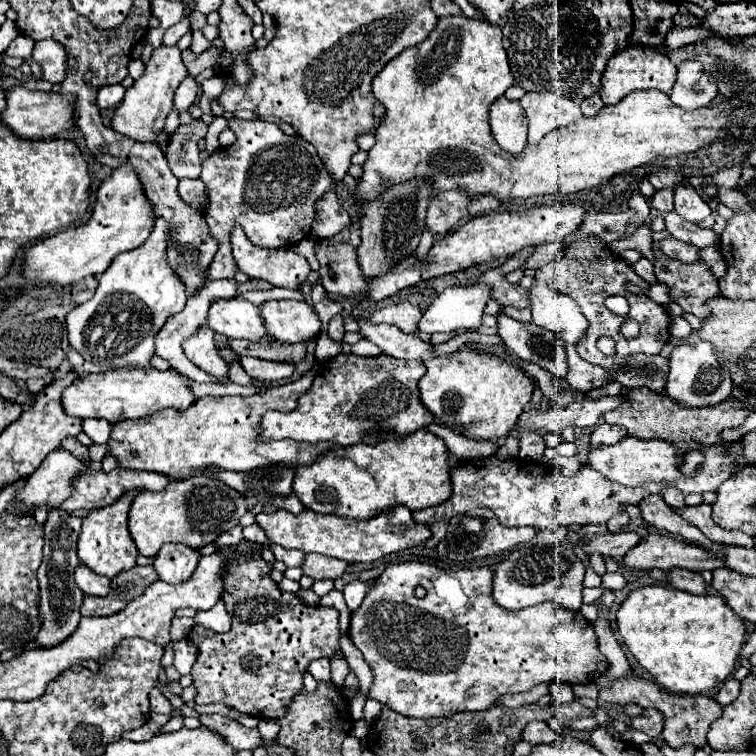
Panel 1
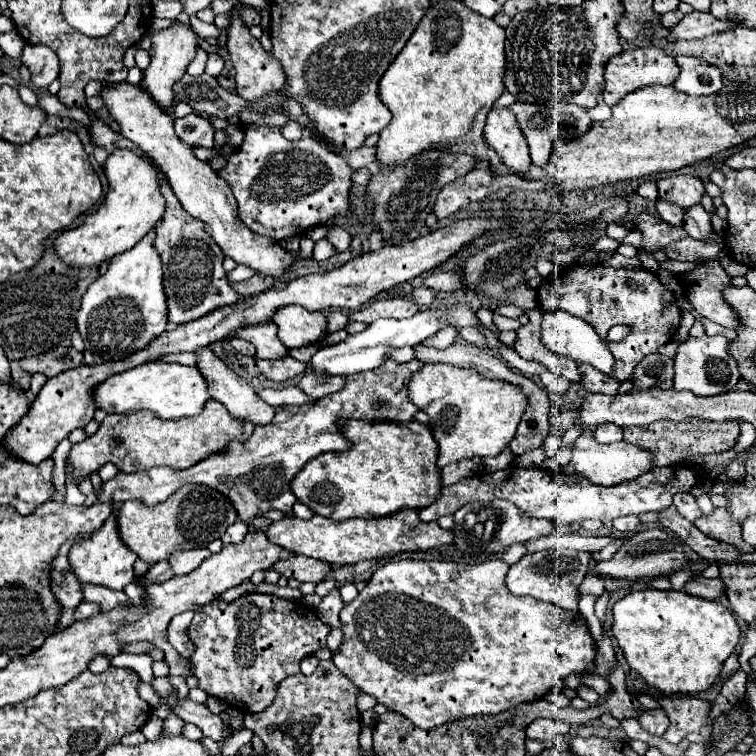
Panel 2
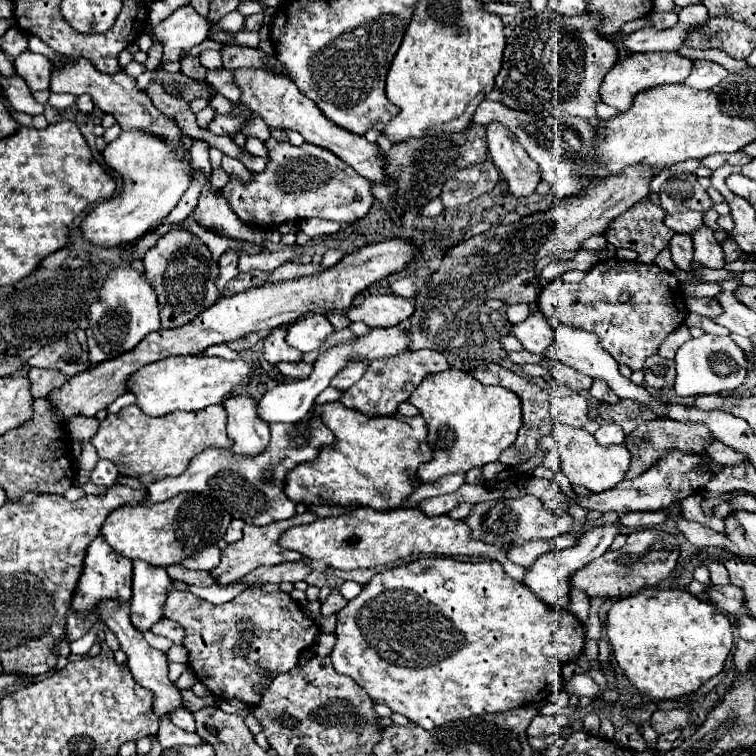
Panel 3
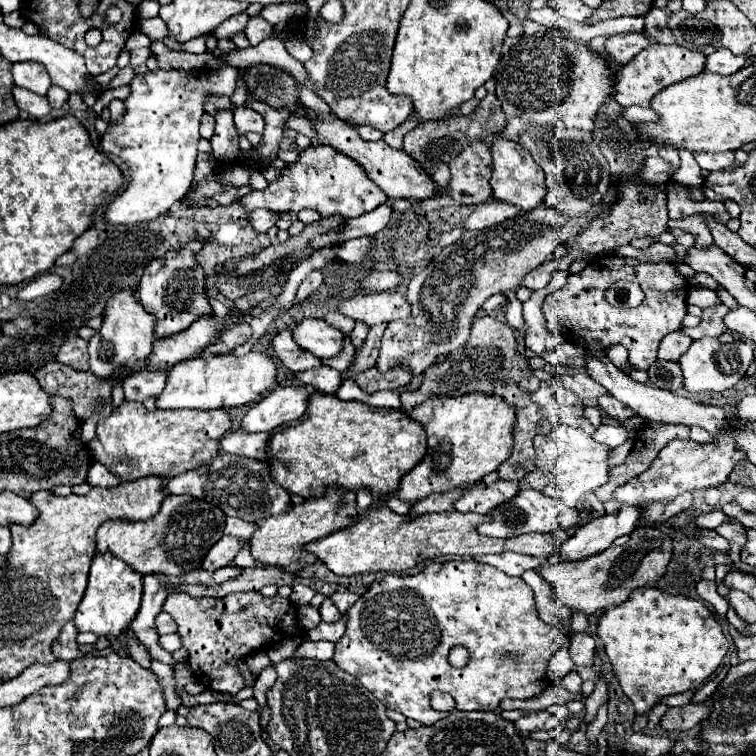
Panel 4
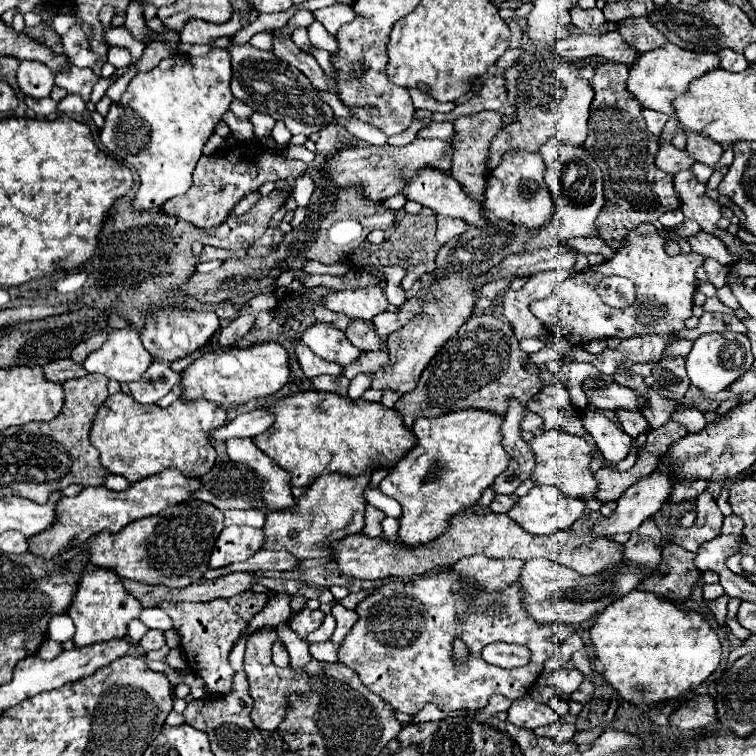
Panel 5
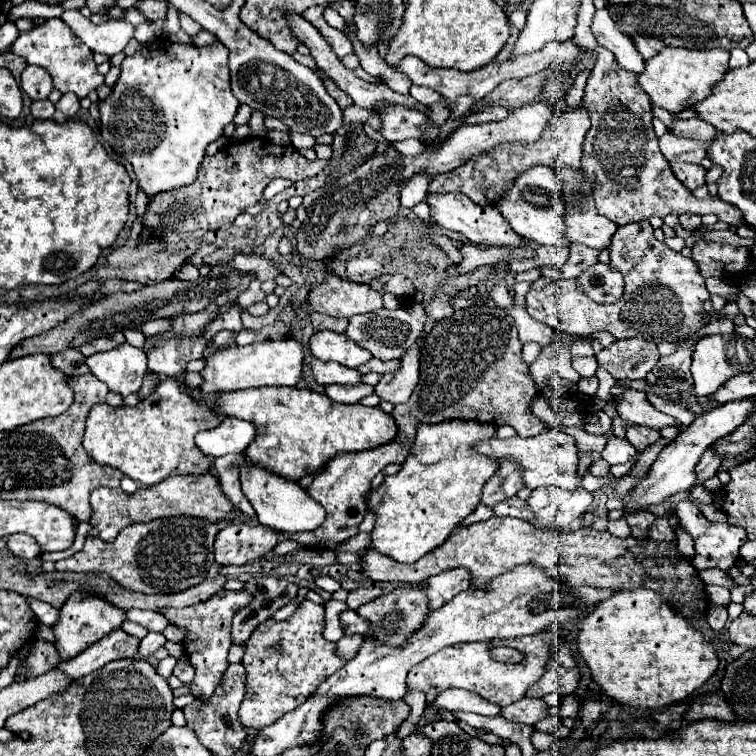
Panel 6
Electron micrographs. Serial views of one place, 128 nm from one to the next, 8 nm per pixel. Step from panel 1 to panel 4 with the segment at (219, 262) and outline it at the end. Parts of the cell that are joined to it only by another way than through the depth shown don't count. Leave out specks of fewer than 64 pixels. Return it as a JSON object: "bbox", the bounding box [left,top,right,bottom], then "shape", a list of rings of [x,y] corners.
{"bbox":[240,146,388,218],"shape":[[[312,146],[304,152],[300,152],[300,158],[296,164],[290,164],[284,170],[284,176],[276,182],[270,182],[266,190],[262,192],[250,192],[240,202],[248,210],[256,208],[268,208],[274,212],[288,212],[288,210],[302,210],[302,208],[314,208],[322,216],[338,214],[340,218],[356,218],[362,216],[380,204],[388,200],[386,192],[376,188],[376,184],[368,178],[364,168],[352,160],[350,156],[338,152],[330,146]]]}

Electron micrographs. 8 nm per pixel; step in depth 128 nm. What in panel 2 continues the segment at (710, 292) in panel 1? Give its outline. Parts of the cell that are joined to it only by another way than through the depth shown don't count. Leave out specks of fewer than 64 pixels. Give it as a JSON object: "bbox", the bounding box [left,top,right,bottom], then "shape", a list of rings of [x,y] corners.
{"bbox":[678,260,740,330],"shape":[[[708,260],[704,266],[688,274],[682,274],[678,280],[686,290],[686,296],[690,296],[692,308],[700,316],[720,326],[738,330],[740,328],[738,314],[724,300],[724,294],[722,294],[722,288],[730,284],[730,278],[718,260]]]}

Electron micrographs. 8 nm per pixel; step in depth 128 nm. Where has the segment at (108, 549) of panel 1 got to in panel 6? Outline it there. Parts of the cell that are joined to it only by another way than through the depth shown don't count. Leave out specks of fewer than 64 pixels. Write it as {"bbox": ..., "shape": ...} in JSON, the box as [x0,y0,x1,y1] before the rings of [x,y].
{"bbox":[52,592,126,660],"shape":[[[76,592],[76,596],[70,596],[66,600],[64,608],[60,608],[60,618],[52,626],[52,632],[56,638],[54,646],[60,654],[60,660],[70,660],[70,658],[78,656],[80,652],[84,652],[84,648],[92,646],[94,642],[104,638],[108,632],[120,628],[124,620],[126,620],[124,610],[112,608],[112,604],[104,604],[102,600],[96,600],[96,596],[80,596]]]}

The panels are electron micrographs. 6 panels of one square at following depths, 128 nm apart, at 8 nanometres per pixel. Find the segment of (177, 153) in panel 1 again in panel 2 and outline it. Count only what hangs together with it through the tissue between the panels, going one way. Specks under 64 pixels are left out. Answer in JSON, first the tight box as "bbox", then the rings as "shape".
{"bbox":[174,114,214,146],"shape":[[[188,114],[184,118],[178,118],[174,122],[176,126],[176,134],[180,138],[184,138],[186,144],[190,146],[212,146],[212,138],[214,138],[214,126],[202,118],[202,116],[196,116],[196,114]]]}

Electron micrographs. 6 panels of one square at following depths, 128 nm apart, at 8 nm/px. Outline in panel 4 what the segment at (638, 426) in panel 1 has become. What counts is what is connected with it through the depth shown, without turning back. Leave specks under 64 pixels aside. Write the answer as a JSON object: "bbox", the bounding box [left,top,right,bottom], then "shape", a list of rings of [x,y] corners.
{"bbox":[594,422,688,502],"shape":[[[644,422],[642,428],[636,432],[634,448],[628,454],[626,462],[610,468],[608,482],[600,486],[594,494],[600,502],[608,502],[614,494],[614,488],[630,482],[638,474],[650,468],[658,452],[674,438],[688,438],[688,426],[686,424],[648,424]]]}

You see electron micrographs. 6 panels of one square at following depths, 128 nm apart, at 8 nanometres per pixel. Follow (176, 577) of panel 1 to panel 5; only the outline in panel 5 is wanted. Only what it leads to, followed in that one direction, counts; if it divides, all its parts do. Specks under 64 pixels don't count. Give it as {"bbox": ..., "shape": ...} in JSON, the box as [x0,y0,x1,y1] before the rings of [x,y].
{"bbox":[210,526,264,568],"shape":[[[226,526],[212,550],[210,566],[220,568],[248,560],[264,546],[264,530],[252,526]]]}

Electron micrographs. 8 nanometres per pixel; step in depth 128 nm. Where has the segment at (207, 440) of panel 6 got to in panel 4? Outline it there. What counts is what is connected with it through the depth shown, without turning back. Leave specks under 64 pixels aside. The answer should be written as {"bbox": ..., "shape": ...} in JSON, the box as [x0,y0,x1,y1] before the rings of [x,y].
{"bbox":[240,388,314,432],"shape":[[[276,388],[268,392],[260,402],[250,406],[242,418],[240,428],[244,432],[272,432],[284,422],[300,418],[306,410],[306,398],[314,388]]]}

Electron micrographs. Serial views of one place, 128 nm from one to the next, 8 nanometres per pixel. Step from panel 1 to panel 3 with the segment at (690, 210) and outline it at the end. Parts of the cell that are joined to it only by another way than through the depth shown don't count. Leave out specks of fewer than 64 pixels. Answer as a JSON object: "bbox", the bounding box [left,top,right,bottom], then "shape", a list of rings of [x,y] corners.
{"bbox":[692,226,726,270],"shape":[[[708,226],[700,228],[700,232],[694,232],[692,240],[694,240],[692,262],[696,262],[700,268],[714,268],[714,270],[720,270],[726,266],[724,252]]]}

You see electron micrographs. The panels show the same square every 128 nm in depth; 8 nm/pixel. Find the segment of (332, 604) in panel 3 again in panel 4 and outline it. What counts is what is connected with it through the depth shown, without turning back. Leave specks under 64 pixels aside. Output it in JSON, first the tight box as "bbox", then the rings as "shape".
{"bbox":[332,592,358,612],"shape":[[[336,592],[336,594],[332,594],[332,600],[340,612],[346,612],[358,600],[358,594],[356,592],[344,592],[344,594]]]}

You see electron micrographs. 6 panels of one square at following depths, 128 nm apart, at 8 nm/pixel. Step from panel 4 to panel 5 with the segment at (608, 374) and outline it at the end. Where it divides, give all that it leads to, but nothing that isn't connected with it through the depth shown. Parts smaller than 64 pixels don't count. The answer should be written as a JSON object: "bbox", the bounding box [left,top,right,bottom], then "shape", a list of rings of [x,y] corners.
{"bbox":[642,390,676,429],"shape":[[[648,390],[644,396],[646,396],[646,402],[648,402],[648,406],[642,412],[644,418],[648,420],[648,424],[652,424],[653,429],[664,426],[670,420],[670,414],[674,412],[676,402],[674,400],[668,400],[668,398],[662,398],[654,390]]]}

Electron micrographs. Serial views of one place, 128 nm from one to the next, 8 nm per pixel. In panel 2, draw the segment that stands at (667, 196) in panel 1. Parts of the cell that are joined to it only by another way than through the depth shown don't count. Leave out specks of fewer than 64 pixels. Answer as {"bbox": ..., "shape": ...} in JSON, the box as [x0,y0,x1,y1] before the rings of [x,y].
{"bbox":[656,200,686,226],"shape":[[[658,200],[656,202],[656,210],[658,210],[660,218],[664,222],[668,222],[670,226],[684,226],[684,218],[686,218],[684,208],[674,206],[674,204],[662,204],[662,200]]]}

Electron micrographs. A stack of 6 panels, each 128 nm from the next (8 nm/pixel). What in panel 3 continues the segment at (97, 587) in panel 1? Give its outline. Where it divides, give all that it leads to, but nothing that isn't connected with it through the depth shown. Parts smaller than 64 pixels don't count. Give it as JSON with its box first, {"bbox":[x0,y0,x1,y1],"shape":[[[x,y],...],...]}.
{"bbox":[100,604,182,718],"shape":[[[104,604],[104,608],[100,608],[100,612],[104,612],[104,624],[116,634],[118,642],[120,642],[120,650],[124,650],[124,654],[128,656],[128,666],[132,670],[132,676],[138,684],[142,684],[144,688],[152,690],[156,696],[156,716],[162,718],[164,714],[170,716],[172,710],[176,710],[178,706],[182,706],[182,696],[178,692],[178,688],[174,688],[174,684],[168,680],[168,664],[166,664],[166,654],[152,648],[144,636],[140,632],[136,632],[130,624],[128,618],[128,608],[116,608],[116,604]]]}

